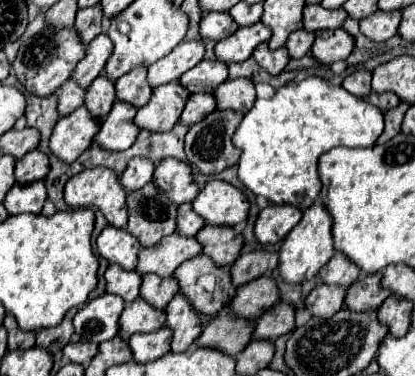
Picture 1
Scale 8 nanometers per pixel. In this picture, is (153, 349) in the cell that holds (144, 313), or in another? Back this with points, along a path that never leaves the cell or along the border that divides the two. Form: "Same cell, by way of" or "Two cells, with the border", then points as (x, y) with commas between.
Two cells, with the border (128, 338), (130, 338), (130, 336), (134, 335), (135, 333), (150, 333), (156, 331), (157, 329), (161, 329), (161, 327), (164, 327), (166, 324)

